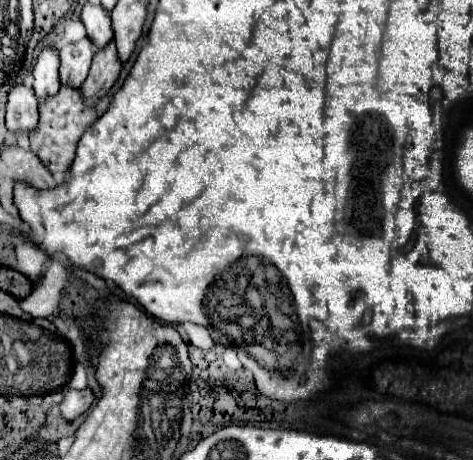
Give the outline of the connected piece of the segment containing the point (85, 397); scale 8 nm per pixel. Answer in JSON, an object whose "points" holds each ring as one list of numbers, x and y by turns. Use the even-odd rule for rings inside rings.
{"points":[[88,387,82,389,82,391,68,389,68,391,64,393,62,403,60,403,60,413,62,413,62,417,64,417,66,421,72,421,72,419,84,415,84,413,90,409,92,401,94,401,94,393,92,393]]}

